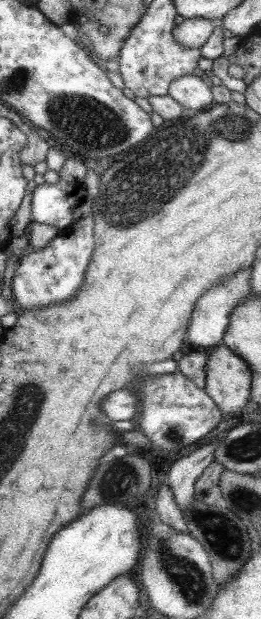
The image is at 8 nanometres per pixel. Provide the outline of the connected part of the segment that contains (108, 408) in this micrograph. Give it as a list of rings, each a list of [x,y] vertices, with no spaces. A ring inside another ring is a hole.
[[[133,388],[117,389],[111,392],[103,402],[101,410],[107,419],[113,424],[117,420],[132,420],[137,418],[140,411],[140,400]]]

